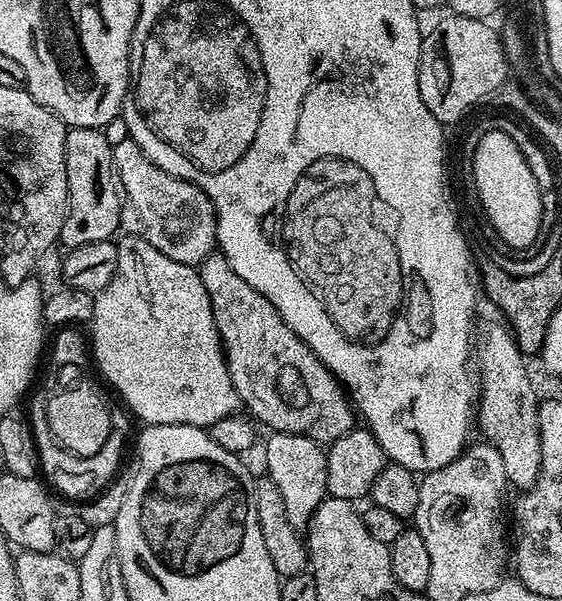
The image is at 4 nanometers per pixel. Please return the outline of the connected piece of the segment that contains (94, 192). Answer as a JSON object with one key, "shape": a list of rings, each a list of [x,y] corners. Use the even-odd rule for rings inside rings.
{"shape":[[[74,127],[64,132],[68,213],[62,221],[58,240],[64,249],[106,241],[115,236],[115,231],[121,230],[122,192],[112,165],[112,149],[103,130],[95,127]]]}

